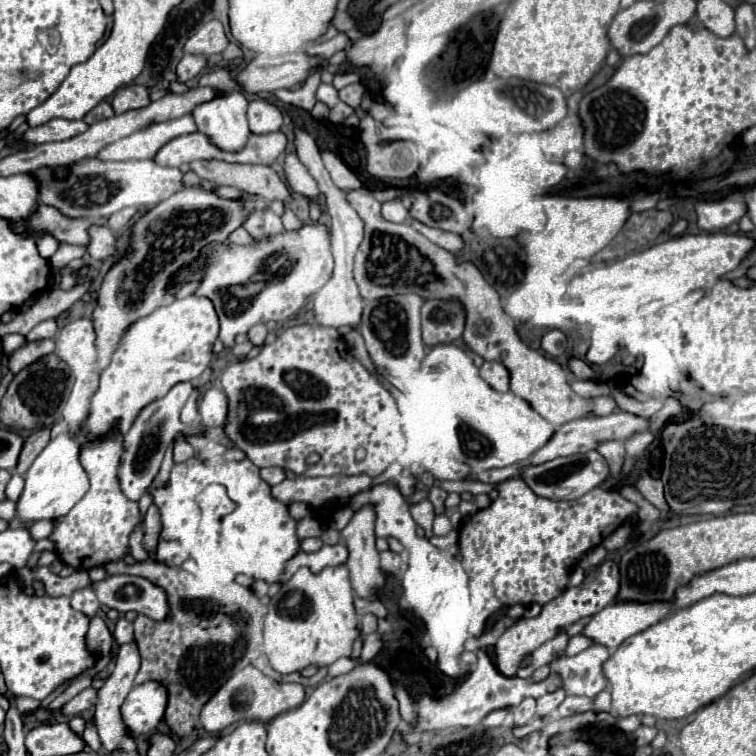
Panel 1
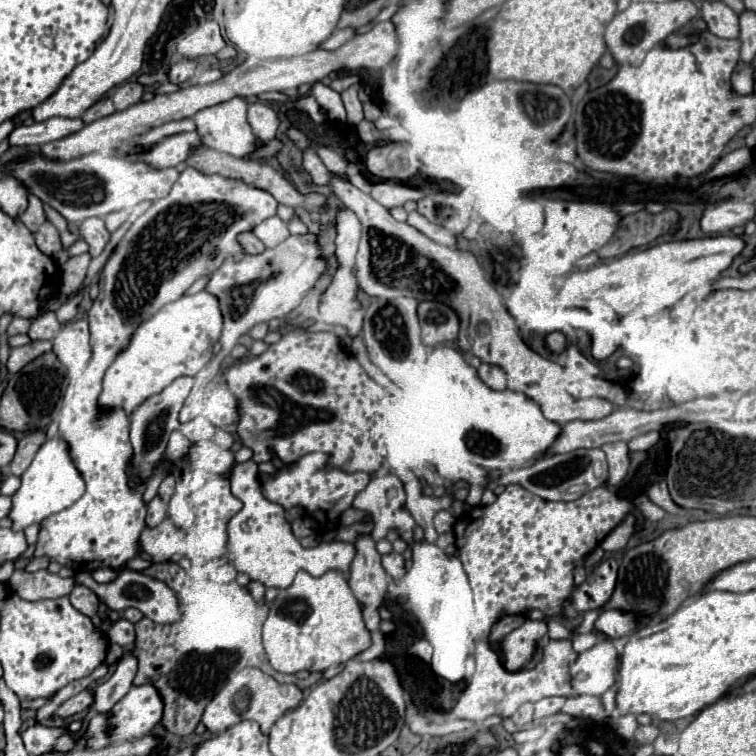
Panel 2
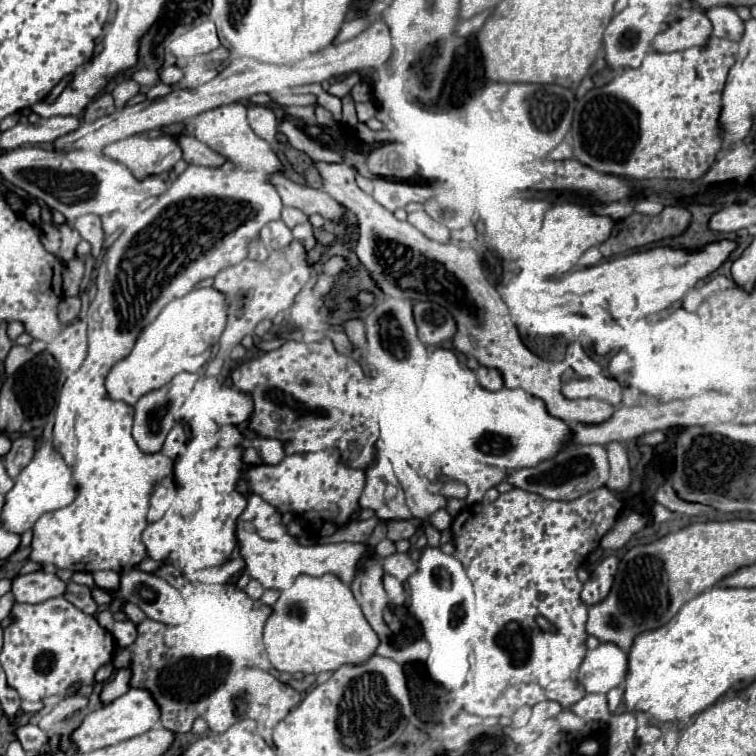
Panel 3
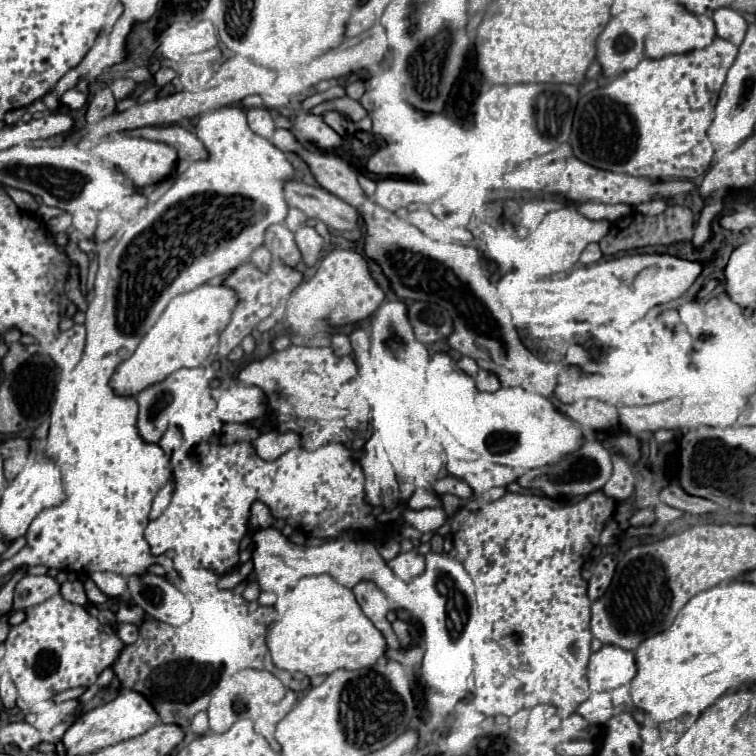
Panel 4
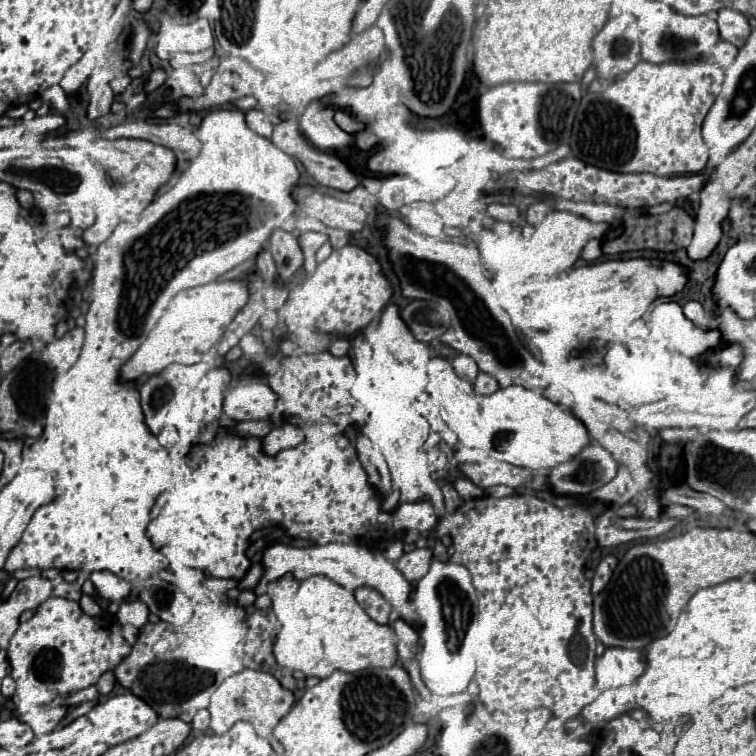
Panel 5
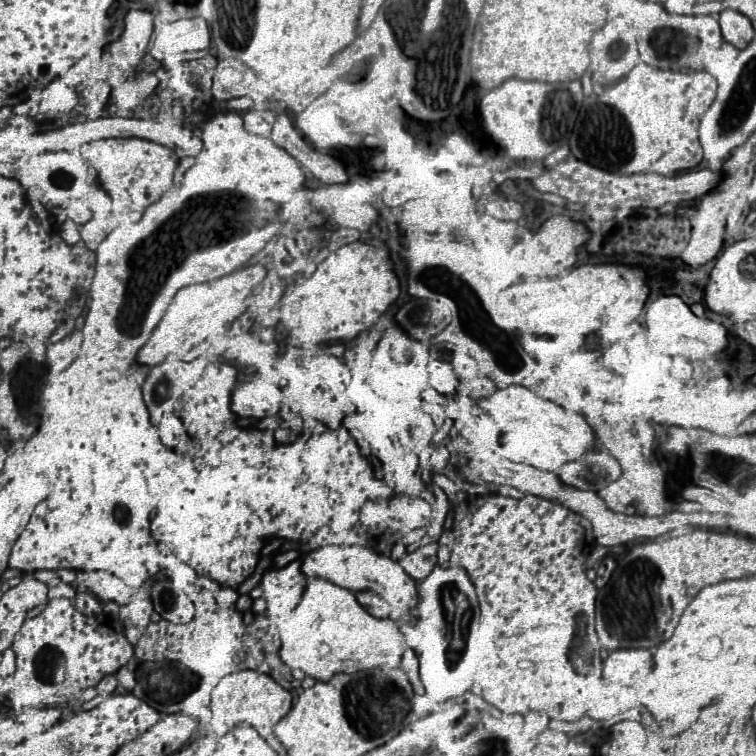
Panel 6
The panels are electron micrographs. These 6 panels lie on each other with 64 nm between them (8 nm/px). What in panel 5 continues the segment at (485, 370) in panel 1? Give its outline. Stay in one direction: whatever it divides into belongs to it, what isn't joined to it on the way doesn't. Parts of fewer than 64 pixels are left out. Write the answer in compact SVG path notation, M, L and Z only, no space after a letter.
M480 372L476 376L476 380L474 380L474 390L478 394L494 394L498 388L500 388L498 382L490 374L486 374L486 372Z

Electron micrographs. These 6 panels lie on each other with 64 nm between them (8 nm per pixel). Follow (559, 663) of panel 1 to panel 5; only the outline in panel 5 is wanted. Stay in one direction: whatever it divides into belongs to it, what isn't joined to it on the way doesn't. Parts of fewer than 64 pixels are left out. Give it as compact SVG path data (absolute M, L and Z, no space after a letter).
M606 648L602 656L596 658L596 686L598 688L618 688L632 684L644 672L644 656L640 650L626 648Z

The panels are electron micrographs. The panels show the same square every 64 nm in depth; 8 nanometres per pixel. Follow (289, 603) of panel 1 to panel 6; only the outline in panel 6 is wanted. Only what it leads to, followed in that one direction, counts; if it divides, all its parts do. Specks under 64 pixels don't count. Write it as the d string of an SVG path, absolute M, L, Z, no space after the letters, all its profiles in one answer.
M308 578L298 606L286 616L280 628L280 636L280 660L316 680L328 680L336 672L356 674L370 668L396 668L406 648L398 622L372 618L356 602L354 592L324 578Z

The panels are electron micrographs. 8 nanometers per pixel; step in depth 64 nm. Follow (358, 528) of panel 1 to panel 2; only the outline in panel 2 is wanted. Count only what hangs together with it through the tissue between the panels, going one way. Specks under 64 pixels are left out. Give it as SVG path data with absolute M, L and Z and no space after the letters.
M358 534L354 548L356 548L356 556L350 564L348 584L354 596L364 604L362 614L364 614L368 632L376 632L380 624L378 606L384 600L388 576L380 564L380 554L370 534Z

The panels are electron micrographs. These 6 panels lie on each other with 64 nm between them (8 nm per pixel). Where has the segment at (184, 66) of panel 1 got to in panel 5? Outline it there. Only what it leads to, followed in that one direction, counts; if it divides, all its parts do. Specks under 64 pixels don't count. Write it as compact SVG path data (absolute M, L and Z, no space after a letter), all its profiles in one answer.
M154 70L146 80L146 92L156 90L160 84L164 84L164 80L166 80L166 72L164 70Z

